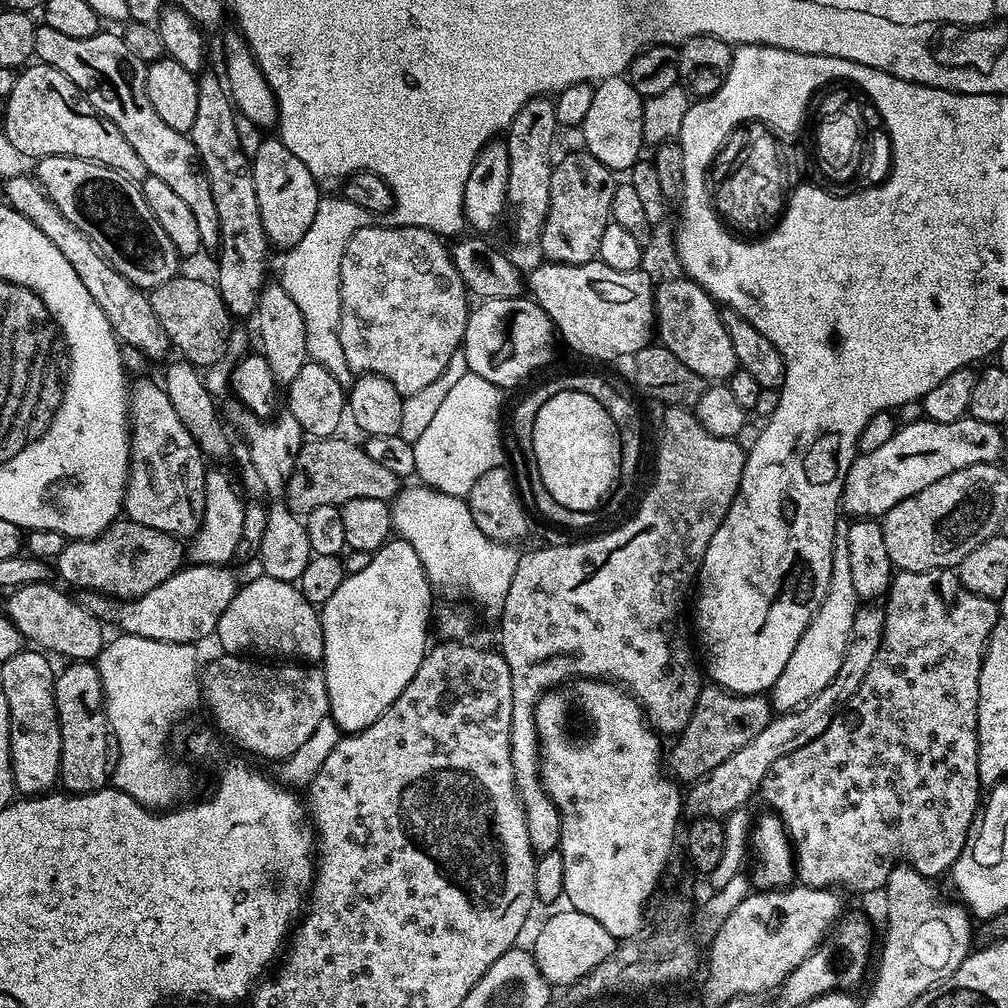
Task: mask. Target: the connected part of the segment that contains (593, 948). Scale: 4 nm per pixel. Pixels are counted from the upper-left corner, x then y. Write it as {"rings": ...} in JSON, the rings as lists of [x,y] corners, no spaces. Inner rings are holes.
{"rings":[[[565,908],[548,917],[534,938],[530,951],[544,979],[551,985],[569,987],[613,955],[618,947],[614,936],[597,919]]]}

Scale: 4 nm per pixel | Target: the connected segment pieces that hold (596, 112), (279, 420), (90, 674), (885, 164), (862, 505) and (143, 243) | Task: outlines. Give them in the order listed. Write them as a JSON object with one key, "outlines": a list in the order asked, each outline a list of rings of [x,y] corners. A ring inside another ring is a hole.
{"outlines":[[[[615,76],[609,80],[599,81],[594,87],[594,98],[590,101],[590,111],[582,125],[584,132],[583,147],[598,162],[602,162],[613,173],[627,173],[641,159],[640,148],[645,147],[644,131],[642,130],[642,110],[645,97],[630,86],[630,82],[624,76]]],[[[231,400],[224,409],[225,419],[231,422],[246,436],[249,436],[248,454],[252,468],[260,480],[268,499],[274,502],[281,501],[288,488],[288,480],[293,474],[304,441],[304,433],[294,414],[287,408],[281,409],[272,419],[254,422],[254,415],[237,400]],[[275,419],[275,420],[274,420]],[[252,422],[256,423],[252,425]]],[[[72,662],[67,665],[69,668],[59,669],[54,686],[54,702],[58,710],[58,726],[62,738],[62,750],[60,751],[60,778],[59,787],[63,791],[70,792],[74,796],[90,794],[110,784],[110,753],[114,744],[110,739],[108,727],[108,716],[104,713],[104,691],[100,681],[100,672],[95,663]]],[[[833,80],[825,84],[812,95],[810,111],[806,116],[808,137],[804,148],[808,151],[808,160],[816,171],[815,183],[833,194],[851,194],[865,188],[875,188],[888,178],[892,162],[892,141],[884,129],[884,119],[876,115],[876,109],[868,101],[868,95],[857,84],[846,80]]],[[[963,416],[954,422],[914,421],[897,427],[894,438],[878,450],[860,452],[846,474],[842,508],[852,518],[883,518],[898,502],[926,490],[938,478],[946,478],[966,466],[995,464],[1004,452],[1001,425]]],[[[41,156],[35,161],[34,178],[44,188],[44,193],[58,206],[62,218],[72,222],[92,245],[99,250],[102,258],[114,266],[131,284],[139,288],[151,290],[162,286],[162,282],[170,282],[181,271],[182,257],[179,250],[170,242],[170,234],[158,226],[158,218],[150,210],[141,185],[134,180],[127,180],[121,172],[115,172],[105,164],[93,160],[83,160],[73,156]]]]}

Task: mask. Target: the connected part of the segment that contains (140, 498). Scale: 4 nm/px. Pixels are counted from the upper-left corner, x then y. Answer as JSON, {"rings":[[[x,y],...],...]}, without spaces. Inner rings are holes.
{"rings":[[[140,380],[131,385],[130,439],[132,453],[128,459],[123,515],[177,538],[195,536],[204,513],[206,457],[157,381],[155,384],[152,380]]]}

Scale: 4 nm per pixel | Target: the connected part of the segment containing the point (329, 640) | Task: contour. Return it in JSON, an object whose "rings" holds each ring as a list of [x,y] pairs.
{"rings":[[[392,538],[389,539],[387,544],[383,544],[378,551],[372,553],[370,566],[366,566],[357,572],[347,573],[342,586],[338,586],[338,590],[334,590],[334,595],[319,609],[322,630],[324,631],[324,658],[322,667],[324,677],[326,678],[326,690],[328,691],[328,715],[338,725],[341,733],[360,732],[366,726],[370,726],[380,717],[382,710],[386,710],[391,706],[394,698],[398,698],[398,694],[402,694],[402,690],[406,690],[410,678],[414,678],[414,674],[418,670],[424,653],[430,644],[428,628],[430,632],[430,617],[434,612],[434,607],[432,608],[432,595],[434,595],[434,589],[428,582],[428,575],[424,573],[424,567],[418,558],[418,554],[414,554],[414,546],[410,546],[406,541],[399,538]]]}

